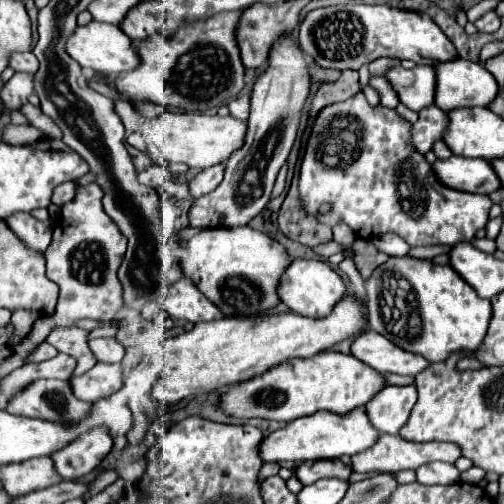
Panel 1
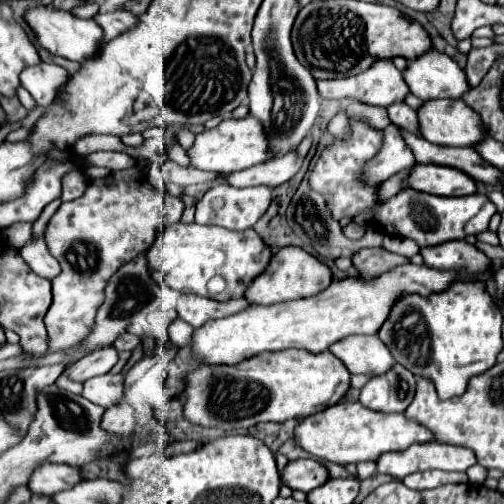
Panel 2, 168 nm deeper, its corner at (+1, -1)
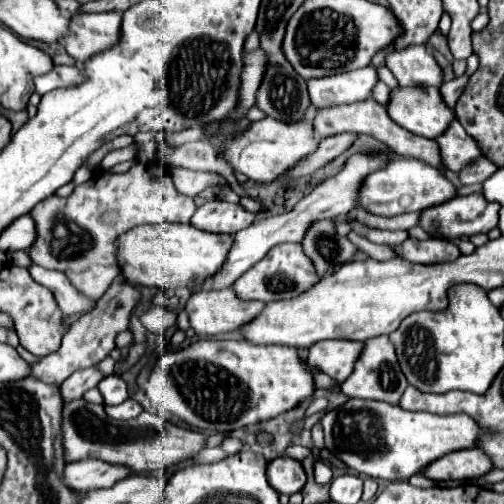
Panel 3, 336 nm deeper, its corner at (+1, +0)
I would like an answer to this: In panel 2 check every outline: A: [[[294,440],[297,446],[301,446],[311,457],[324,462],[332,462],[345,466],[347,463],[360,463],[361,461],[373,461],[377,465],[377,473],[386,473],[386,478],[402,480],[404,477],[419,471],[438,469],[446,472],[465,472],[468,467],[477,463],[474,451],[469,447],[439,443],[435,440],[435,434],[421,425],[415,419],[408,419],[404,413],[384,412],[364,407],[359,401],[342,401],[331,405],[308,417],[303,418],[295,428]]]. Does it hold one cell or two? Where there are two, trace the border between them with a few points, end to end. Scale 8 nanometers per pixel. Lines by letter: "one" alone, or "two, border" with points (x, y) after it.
A: two, border (434, 440), (426, 443), (412, 443), (400, 451), (384, 452), (376, 462)

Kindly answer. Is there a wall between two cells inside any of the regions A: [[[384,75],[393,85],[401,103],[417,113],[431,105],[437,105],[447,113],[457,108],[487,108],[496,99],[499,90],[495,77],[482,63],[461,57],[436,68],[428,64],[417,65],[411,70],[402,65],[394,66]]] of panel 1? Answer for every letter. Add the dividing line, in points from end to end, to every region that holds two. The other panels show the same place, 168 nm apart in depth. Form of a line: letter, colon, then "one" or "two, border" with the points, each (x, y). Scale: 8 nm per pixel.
A: two, border (435, 68), (436, 88), (434, 104)

